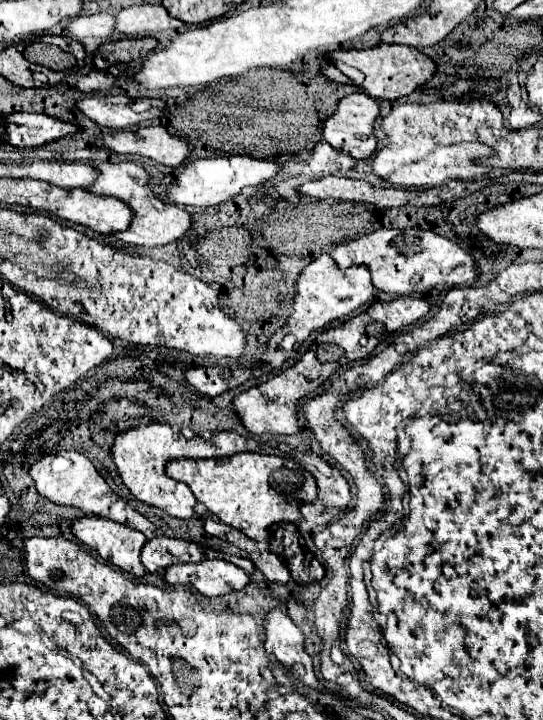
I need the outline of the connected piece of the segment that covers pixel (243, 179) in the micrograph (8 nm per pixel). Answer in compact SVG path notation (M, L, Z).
M218 156L218 158L198 158L194 162L184 164L182 172L178 174L176 182L172 182L166 190L166 196L170 202L180 206L216 206L222 202L232 200L242 192L246 186L258 186L264 180L270 180L276 176L278 164L270 160L258 160L252 156Z

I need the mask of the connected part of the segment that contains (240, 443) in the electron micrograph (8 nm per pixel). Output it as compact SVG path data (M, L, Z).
M148 424L148 426L128 428L128 430L120 432L110 446L110 454L116 464L116 470L122 478L122 482L126 484L126 488L134 494L134 498L138 498L140 502L146 502L150 506L156 506L176 518L192 518L192 514L194 514L192 506L196 504L196 500L188 486L182 486L180 482L166 476L164 466L168 460L174 460L174 458L220 458L220 456L232 456L236 452L246 452L246 450L248 450L246 438L242 438L234 432L218 432L210 440L202 440L198 436L186 438L180 432L174 432L166 424Z

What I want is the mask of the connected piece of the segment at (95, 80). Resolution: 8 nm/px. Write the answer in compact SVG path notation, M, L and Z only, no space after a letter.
M90 72L86 76L82 76L78 82L76 82L76 88L80 92L92 92L92 90L98 90L98 88L108 88L110 84L114 84L114 76L110 74L104 74L104 72Z

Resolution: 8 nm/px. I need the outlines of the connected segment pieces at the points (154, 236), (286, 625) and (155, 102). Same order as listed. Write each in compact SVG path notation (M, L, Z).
M100 162L96 164L96 172L98 172L96 182L88 186L88 192L96 196L114 196L124 204L128 204L132 210L132 222L128 230L116 232L114 234L116 240L122 240L126 244L136 244L136 246L164 246L168 242L180 240L186 232L192 230L190 214L186 210L180 210L170 202L162 202L156 194L152 194L148 172L142 170L142 166L134 162L116 162L116 164Z
M278 608L266 612L264 634L266 652L272 654L282 666L286 666L296 680L316 688L318 680L314 676L312 658L304 650L302 630L288 618L288 614Z
M126 94L120 96L86 96L76 100L76 108L92 122L106 128L128 128L150 118L158 118L164 110L164 102L158 98L134 100Z

